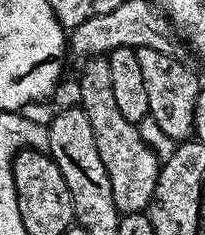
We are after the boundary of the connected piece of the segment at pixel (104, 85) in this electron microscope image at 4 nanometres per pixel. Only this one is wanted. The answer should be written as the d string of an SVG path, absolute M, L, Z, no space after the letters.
M89 57L84 63L81 80L77 83L77 95L81 98L79 106L83 113L87 113L87 121L91 121L91 133L95 133L95 149L99 149L107 177L111 177L111 193L115 197L115 205L121 215L145 211L153 199L162 160L156 151L150 149L147 141L141 139L140 126L127 121L127 117L119 113L119 105L115 105L115 89L111 89L111 65L108 58Z

